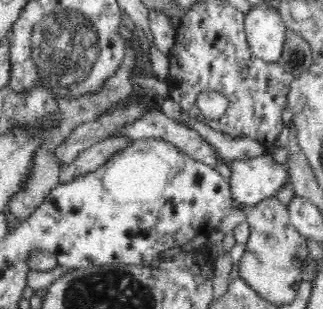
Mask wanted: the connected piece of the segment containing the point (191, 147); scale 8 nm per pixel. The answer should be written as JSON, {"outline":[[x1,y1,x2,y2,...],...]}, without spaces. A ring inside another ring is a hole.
{"outline":[[155,110,148,112,134,123,122,127,116,134,126,134,132,138,132,141,140,138,164,138,174,142,180,150,188,152,192,158,211,166,218,163,227,165,231,162,222,158,218,146,208,142,198,130,171,119,164,112]]}

